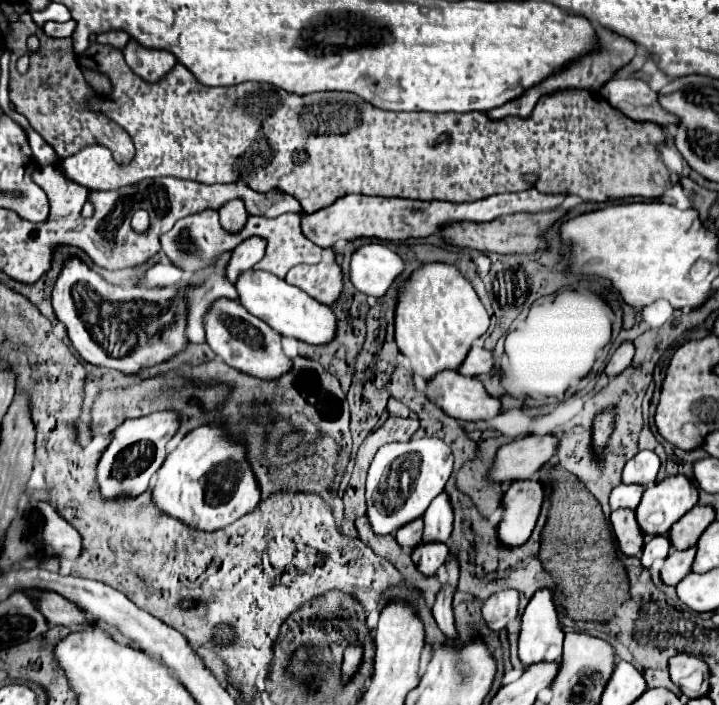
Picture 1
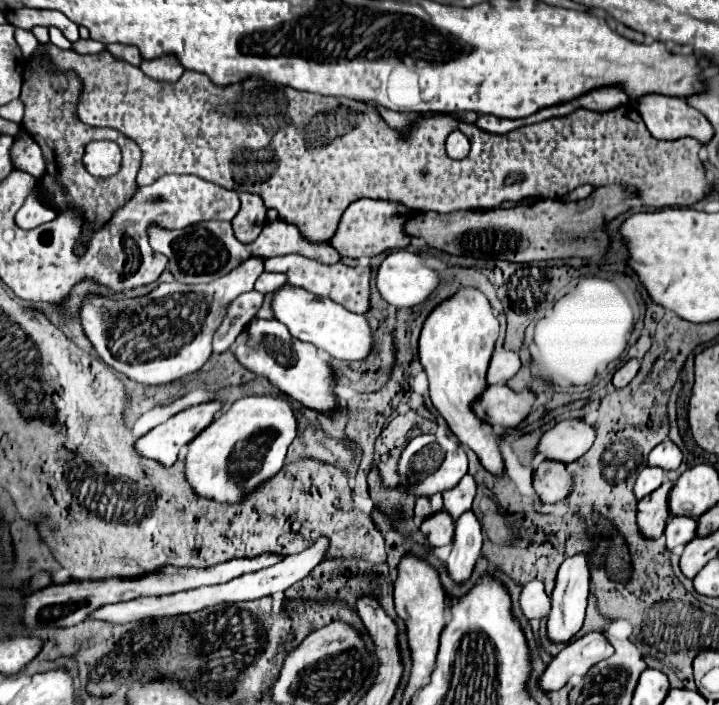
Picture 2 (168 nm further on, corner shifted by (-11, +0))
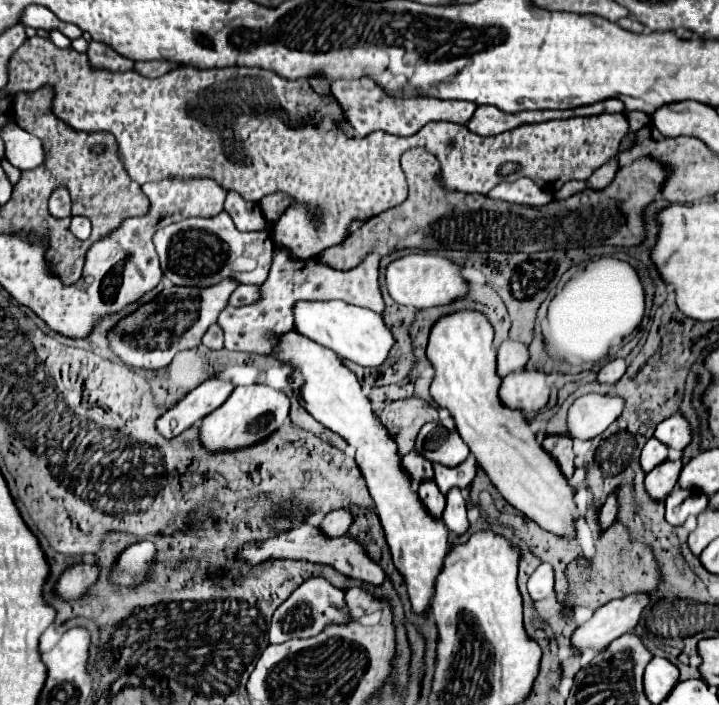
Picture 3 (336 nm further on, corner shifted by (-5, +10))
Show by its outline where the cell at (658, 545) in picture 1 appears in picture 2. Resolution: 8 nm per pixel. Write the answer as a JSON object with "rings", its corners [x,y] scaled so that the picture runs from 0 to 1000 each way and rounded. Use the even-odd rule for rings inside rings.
{"rings":[[[932,733],[924,765],[926,765],[926,779],[935,782],[943,773],[954,773],[968,762],[968,736],[962,733]]]}

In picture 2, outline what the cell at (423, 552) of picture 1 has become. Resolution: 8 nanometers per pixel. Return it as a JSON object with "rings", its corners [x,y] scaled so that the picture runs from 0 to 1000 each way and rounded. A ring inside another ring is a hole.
{"rings":[[[606,728],[601,733],[595,733],[584,753],[592,759],[595,773],[598,776],[618,776],[618,773],[629,773],[629,759],[631,759],[631,745],[629,736],[623,733],[623,728]]]}

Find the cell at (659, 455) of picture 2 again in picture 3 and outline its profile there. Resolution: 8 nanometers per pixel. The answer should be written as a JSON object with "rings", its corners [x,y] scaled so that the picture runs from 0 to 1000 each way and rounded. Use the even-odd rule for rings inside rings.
{"rings":[[[940,583],[932,594],[921,597],[921,600],[912,606],[910,620],[918,623],[921,628],[932,631],[932,637],[949,640],[949,637],[957,634],[960,626],[962,626],[962,609],[960,609],[957,594],[954,594],[946,583]]]}

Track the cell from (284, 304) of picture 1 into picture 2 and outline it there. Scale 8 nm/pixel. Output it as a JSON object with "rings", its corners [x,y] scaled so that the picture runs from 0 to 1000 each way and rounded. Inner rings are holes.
{"rings":[[[392,404],[389,410],[381,413],[378,441],[381,450],[401,464],[403,475],[409,475],[417,484],[428,484],[439,489],[442,495],[453,498],[465,509],[498,512],[515,501],[517,475],[509,450],[478,438],[473,430],[465,430],[462,424],[442,424],[431,413],[423,413],[420,407]]]}

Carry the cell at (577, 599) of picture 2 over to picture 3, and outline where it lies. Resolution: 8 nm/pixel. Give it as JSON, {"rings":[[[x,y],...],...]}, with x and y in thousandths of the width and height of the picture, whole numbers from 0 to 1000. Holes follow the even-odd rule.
{"rings":[[[848,699],[843,713],[837,716],[837,725],[834,725],[834,745],[837,745],[837,750],[846,750],[854,742],[857,730],[860,730],[860,699]]]}

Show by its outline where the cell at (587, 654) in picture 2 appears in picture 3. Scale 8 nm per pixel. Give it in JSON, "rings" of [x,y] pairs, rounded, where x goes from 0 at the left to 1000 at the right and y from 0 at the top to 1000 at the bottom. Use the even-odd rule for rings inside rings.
{"rings":[[[904,841],[871,844],[837,858],[821,881],[807,887],[798,901],[798,923],[809,926],[818,918],[840,918],[857,904],[882,892],[893,875],[893,867],[904,855]]]}

